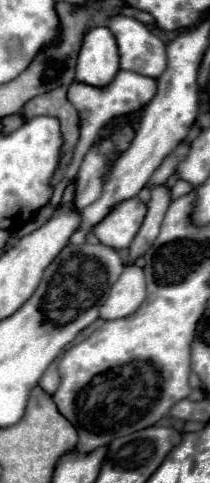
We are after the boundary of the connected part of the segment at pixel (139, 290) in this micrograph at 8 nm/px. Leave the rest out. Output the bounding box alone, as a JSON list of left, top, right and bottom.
[101,266,145,320]

